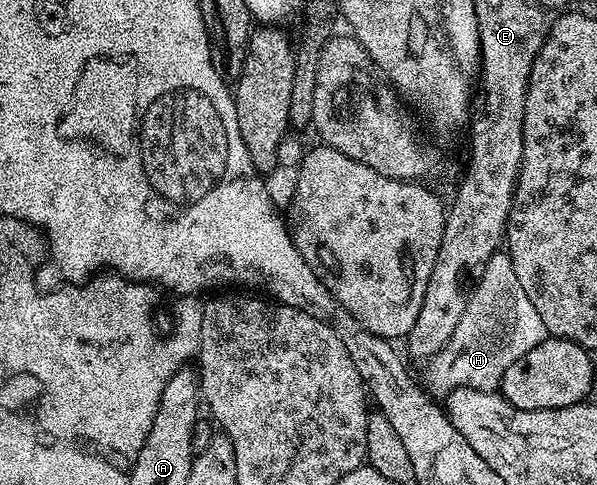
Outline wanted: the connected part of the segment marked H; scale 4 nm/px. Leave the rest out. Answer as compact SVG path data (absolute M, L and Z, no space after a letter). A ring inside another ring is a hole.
M497 250L493 253L479 269L478 276L480 281L467 297L465 312L447 347L423 365L422 384L433 397L447 397L453 388L499 389L502 374L506 374L508 367L522 358L522 354L549 339L538 310L534 310L522 286L518 286L518 278L507 251ZM503 328L508 329L501 334L500 340L496 340L496 335Z

